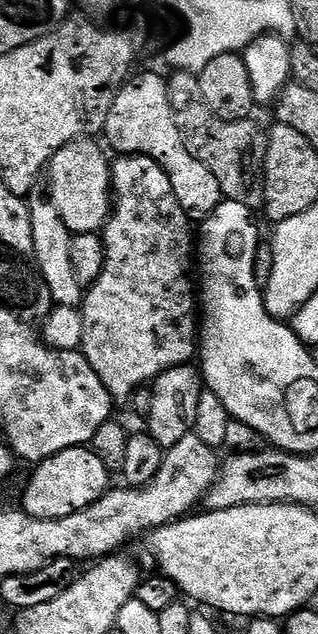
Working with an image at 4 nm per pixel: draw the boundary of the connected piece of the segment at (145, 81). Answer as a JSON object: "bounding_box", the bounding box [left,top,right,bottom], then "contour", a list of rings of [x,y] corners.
{"bounding_box":[106,72,225,222],"contour":[[[143,72],[140,76],[132,75],[124,83],[109,110],[106,136],[106,143],[111,143],[116,148],[116,153],[148,156],[158,162],[169,174],[169,182],[173,182],[181,210],[185,210],[185,214],[193,222],[206,220],[223,203],[225,197],[217,178],[213,178],[213,170],[209,170],[209,166],[205,166],[185,146],[183,135],[175,121],[175,111],[169,102],[169,90],[164,77],[159,77],[155,72]]]}

